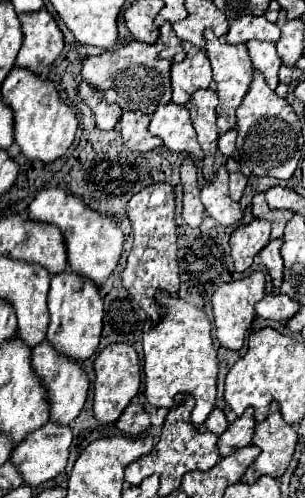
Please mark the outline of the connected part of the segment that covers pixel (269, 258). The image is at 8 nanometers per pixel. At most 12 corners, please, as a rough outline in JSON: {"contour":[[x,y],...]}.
{"contour":[[270,240],[258,254],[272,276],[274,288],[282,284],[282,240]]}

